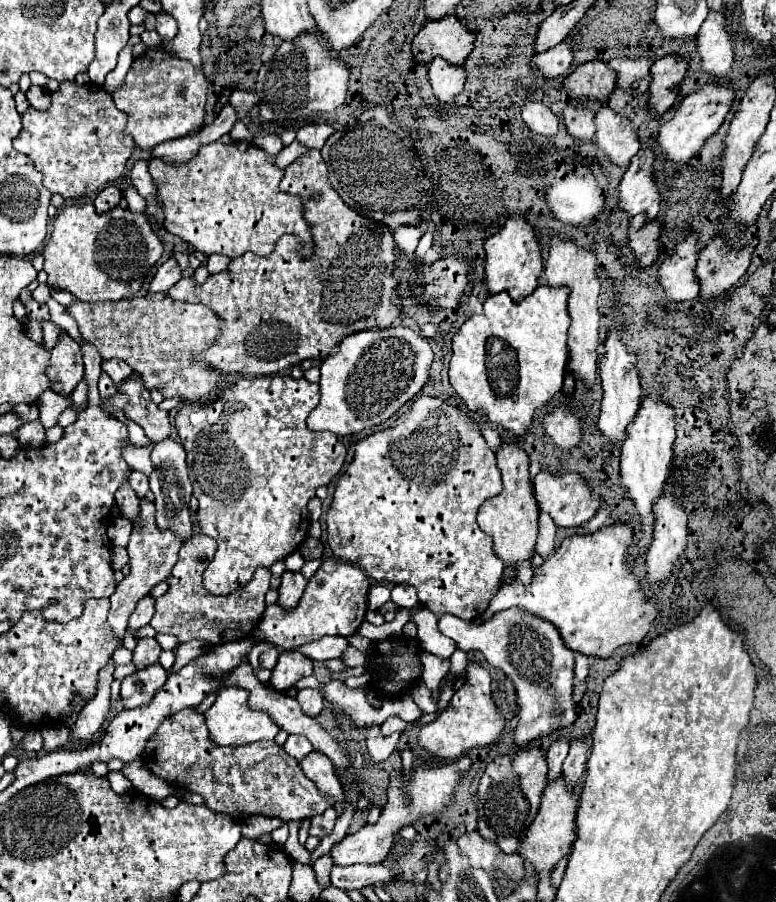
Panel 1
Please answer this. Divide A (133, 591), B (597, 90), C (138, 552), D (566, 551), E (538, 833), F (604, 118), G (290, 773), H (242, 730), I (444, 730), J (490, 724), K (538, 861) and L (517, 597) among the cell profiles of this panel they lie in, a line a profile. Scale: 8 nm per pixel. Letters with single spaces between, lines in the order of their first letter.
A C
B
D L
E K
F
G
H
I J

